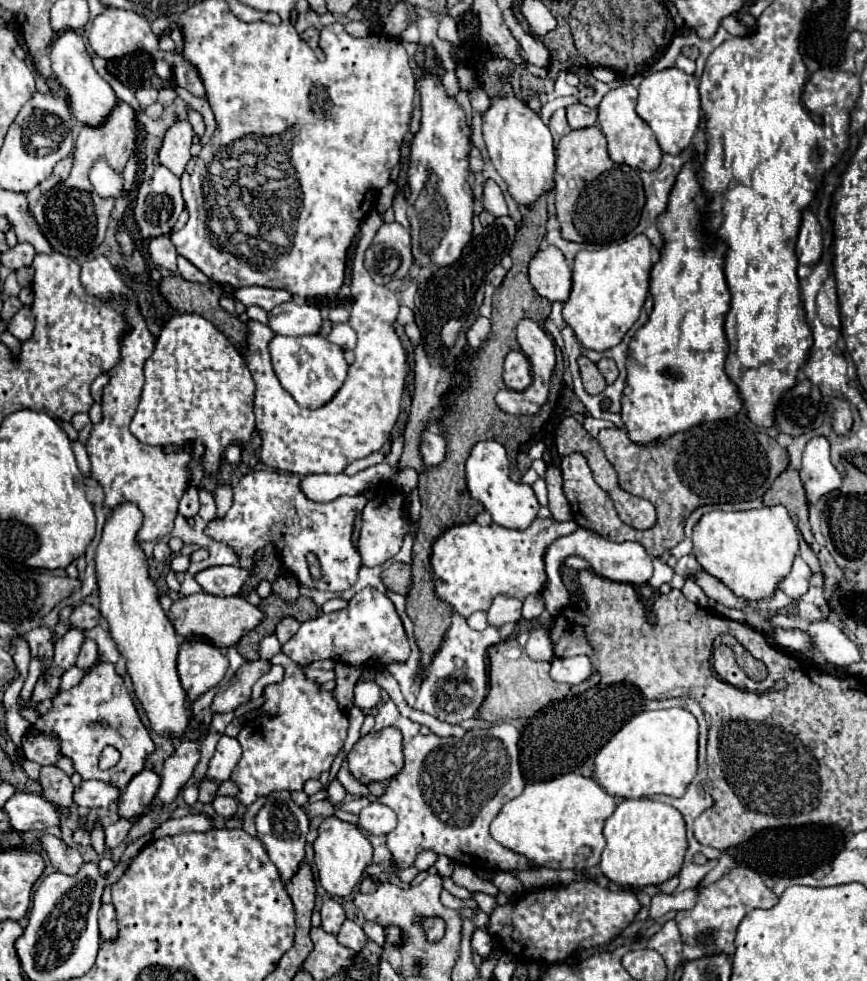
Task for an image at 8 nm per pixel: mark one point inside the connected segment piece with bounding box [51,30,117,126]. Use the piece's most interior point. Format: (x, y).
(91, 97)

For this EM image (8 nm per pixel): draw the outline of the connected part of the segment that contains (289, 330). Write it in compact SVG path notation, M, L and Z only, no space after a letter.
M285 302L275 306L269 312L269 326L275 334L287 336L303 336L303 334L319 334L323 324L321 312L315 304L309 302Z

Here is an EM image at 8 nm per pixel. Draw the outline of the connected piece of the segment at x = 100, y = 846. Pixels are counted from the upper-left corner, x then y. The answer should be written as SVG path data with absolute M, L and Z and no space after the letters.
M97 824L97 828L91 832L91 846L97 854L103 854L105 852L105 842L103 842L103 828Z

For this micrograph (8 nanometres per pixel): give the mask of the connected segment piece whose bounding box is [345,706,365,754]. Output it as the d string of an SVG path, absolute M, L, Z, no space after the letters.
M351 708L349 710L349 736L347 736L347 740L345 740L345 754L349 752L349 748L361 738L361 734L359 734L359 728L361 728L361 724L363 724L363 718L365 718L365 714L363 714L363 710L361 708Z

